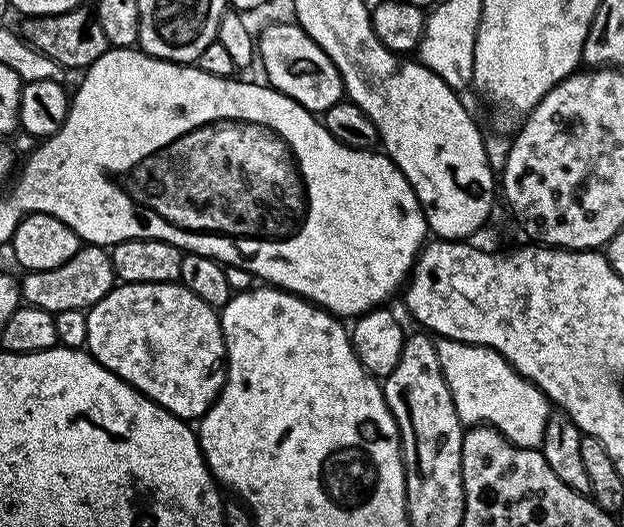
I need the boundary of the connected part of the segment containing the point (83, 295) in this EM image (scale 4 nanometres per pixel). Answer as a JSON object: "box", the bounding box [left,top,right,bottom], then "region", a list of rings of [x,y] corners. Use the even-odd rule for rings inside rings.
{"box":[20,246,115,313],"region":[[[83,246],[71,261],[54,270],[28,272],[20,279],[22,301],[32,308],[51,313],[63,310],[88,310],[115,286],[112,255],[101,246]]]}

